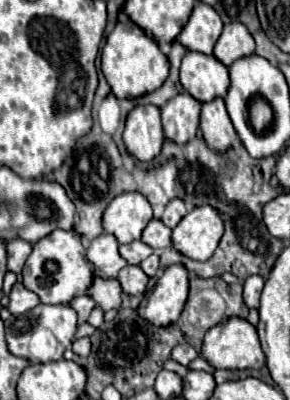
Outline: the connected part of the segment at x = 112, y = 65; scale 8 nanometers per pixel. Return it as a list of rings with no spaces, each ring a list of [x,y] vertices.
[[[133,21],[117,23],[107,35],[107,43],[101,53],[101,69],[111,85],[111,91],[119,99],[135,99],[145,93],[157,91],[169,75],[169,59],[159,51],[159,45],[143,33]]]

